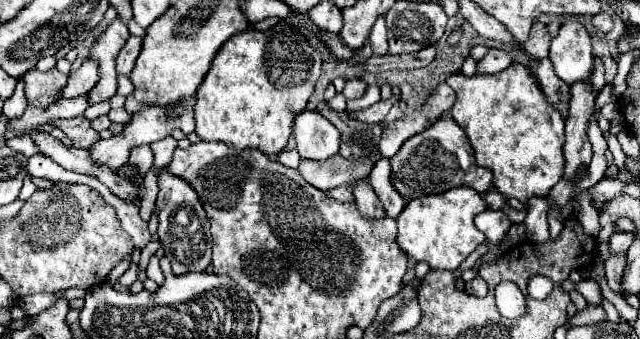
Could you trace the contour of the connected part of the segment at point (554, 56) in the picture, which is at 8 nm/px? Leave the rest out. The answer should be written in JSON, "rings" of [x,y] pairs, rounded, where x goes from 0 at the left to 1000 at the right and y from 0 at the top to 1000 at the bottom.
{"rings":[[[880,53],[877,83],[870,94],[870,106],[861,118],[861,153],[858,153],[858,177],[864,183],[867,218],[886,242],[895,248],[902,236],[917,236],[927,201],[927,153],[923,153],[923,100],[917,94],[917,83],[898,59],[898,53]]]}

